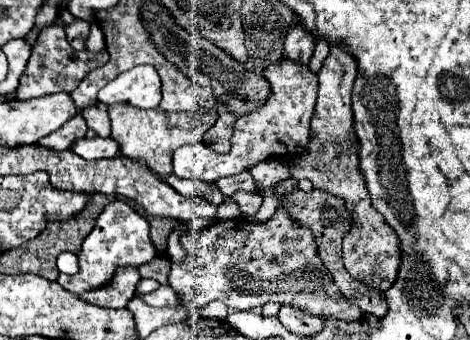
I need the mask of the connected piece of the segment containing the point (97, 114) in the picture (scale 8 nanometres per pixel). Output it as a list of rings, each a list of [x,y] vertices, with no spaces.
[[[95,102],[93,106],[81,110],[81,114],[87,120],[87,126],[97,132],[97,136],[101,136],[101,138],[109,136],[109,114],[107,114],[107,106],[103,106],[101,102]]]

